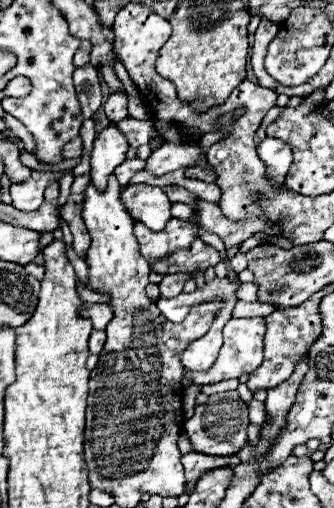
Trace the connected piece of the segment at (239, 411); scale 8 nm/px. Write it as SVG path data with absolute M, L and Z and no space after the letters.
M220 392L208 398L208 404L196 406L196 414L184 422L184 432L190 438L192 450L210 456L234 456L246 444L248 428L248 406L240 400L238 392Z

